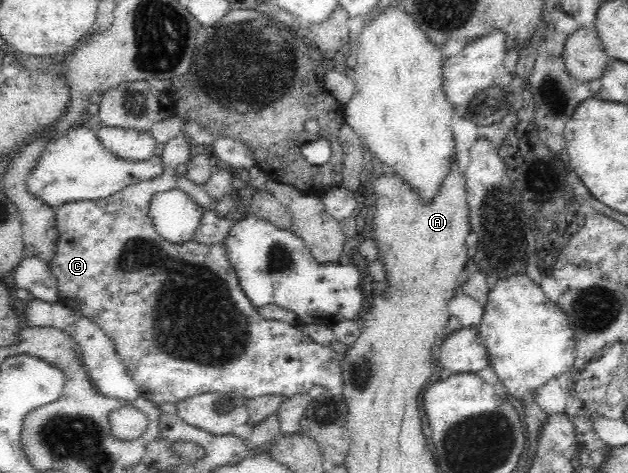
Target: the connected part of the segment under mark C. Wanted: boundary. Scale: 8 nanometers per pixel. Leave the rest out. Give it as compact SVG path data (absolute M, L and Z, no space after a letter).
M180 134L178 137L167 141L164 144L161 155L164 171L150 181L141 181L134 185L129 185L122 191L101 200L77 201L58 205L58 209L54 210L58 237L56 237L56 243L54 243L56 244L56 247L54 247L54 258L51 260L49 267L57 281L59 301L70 309L79 311L84 317L90 318L90 321L93 321L100 329L106 332L106 335L113 341L116 353L122 358L123 363L126 364L127 371L136 382L139 395L157 406L165 403L177 404L179 401L201 393L220 392L243 396L246 399L268 395L268 393L281 393L288 398L298 395L298 393L307 393L314 385L322 385L326 390L341 388L343 385L342 356L330 346L326 347L312 342L306 334L298 332L298 328L294 325L283 321L276 322L262 318L248 299L248 296L243 292L236 270L227 256L223 241L207 246L206 244L199 244L193 239L191 242L178 245L171 244L158 235L148 215L150 199L156 192L176 188L176 167L182 165L182 163L187 164L189 162L191 158L190 143L185 134Z

